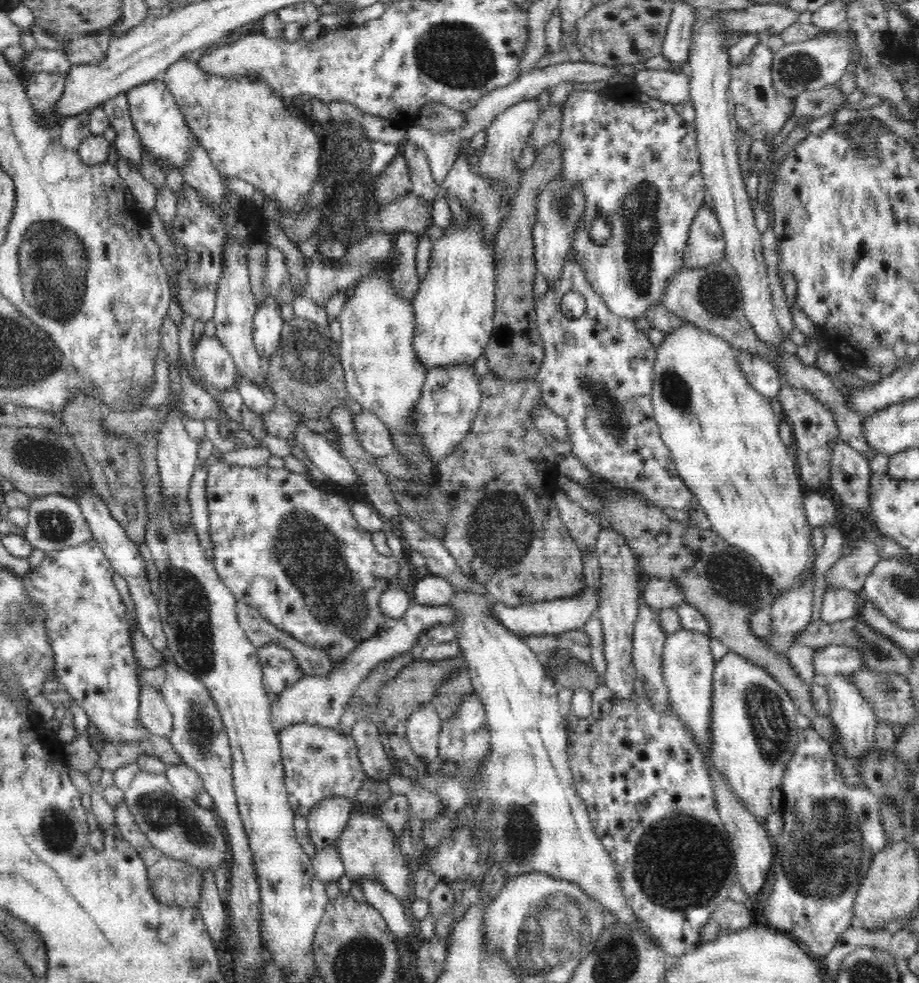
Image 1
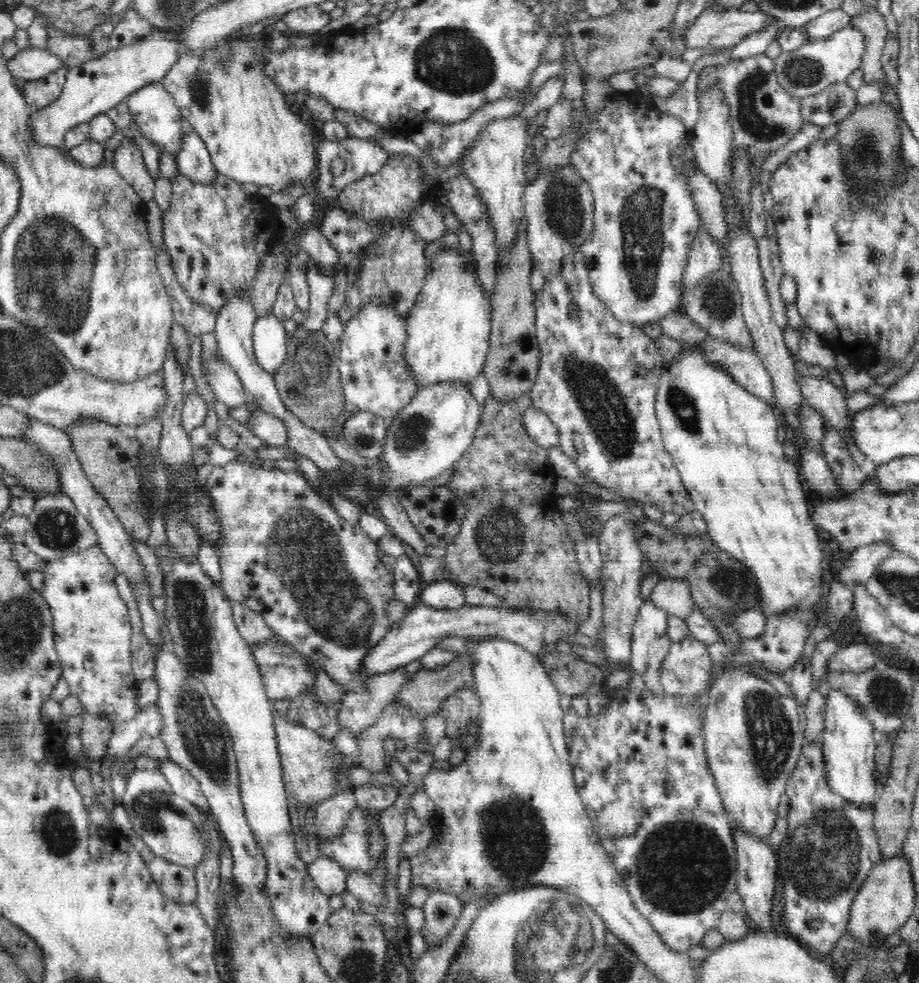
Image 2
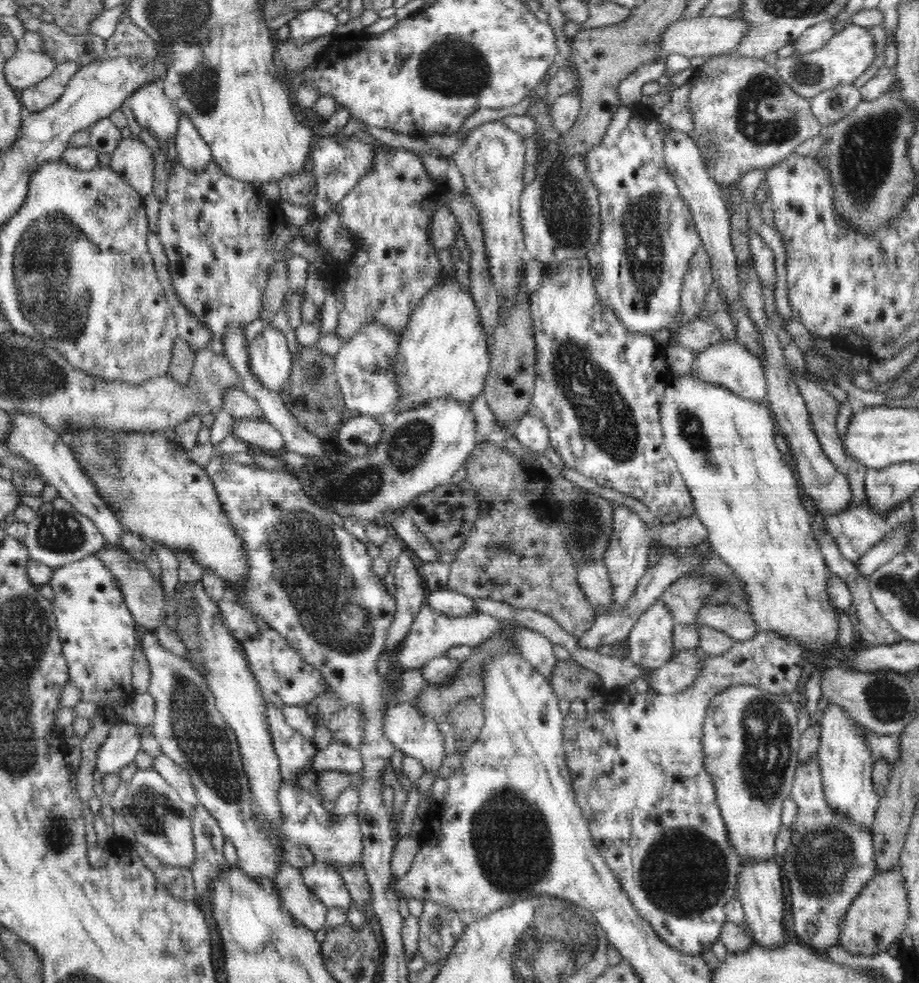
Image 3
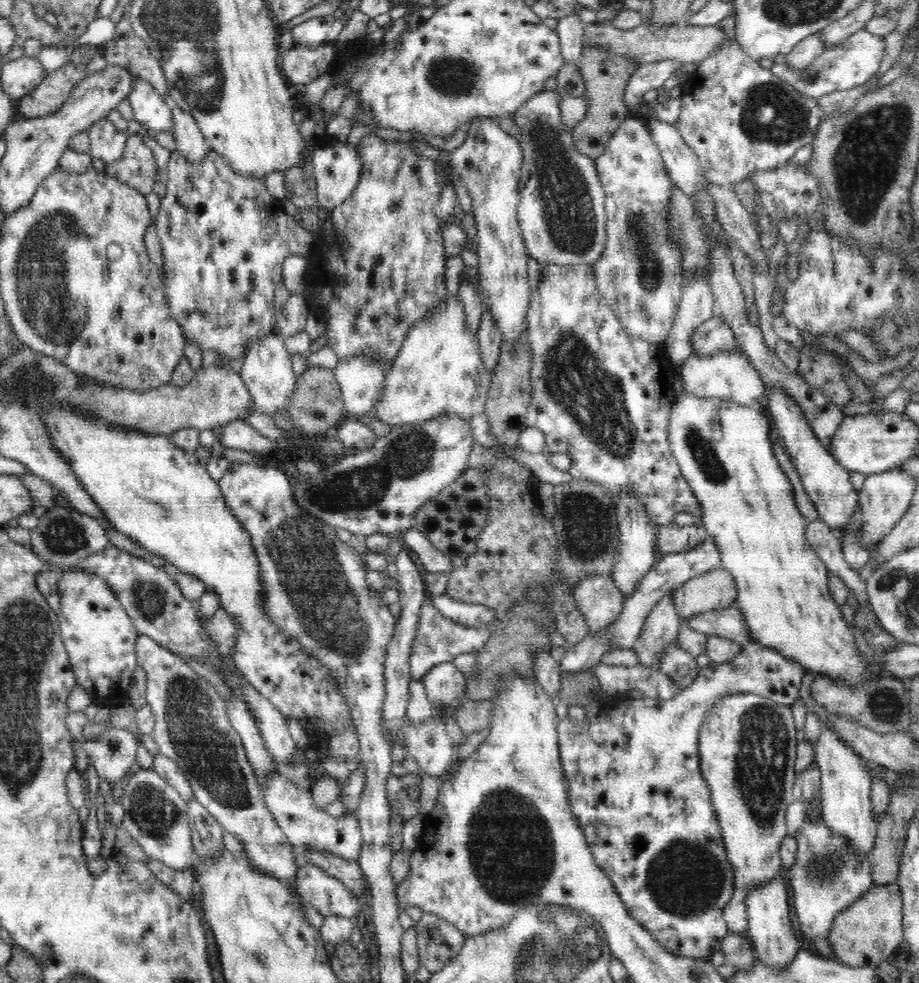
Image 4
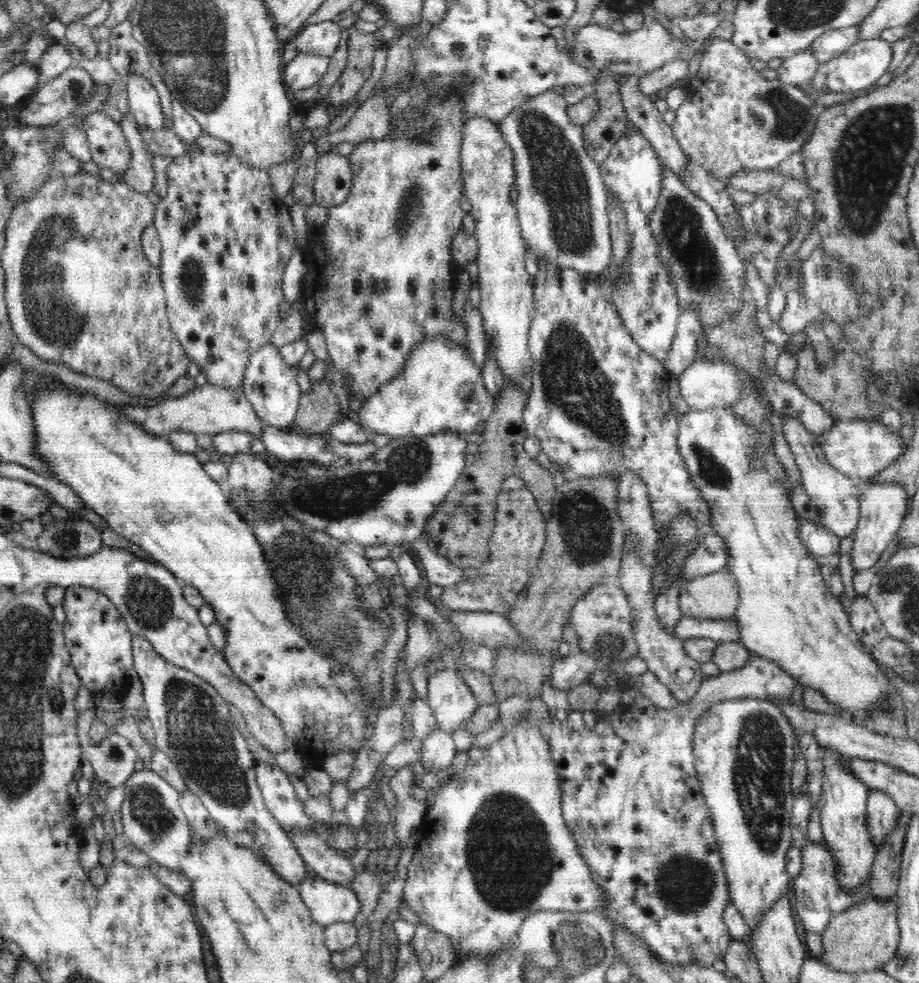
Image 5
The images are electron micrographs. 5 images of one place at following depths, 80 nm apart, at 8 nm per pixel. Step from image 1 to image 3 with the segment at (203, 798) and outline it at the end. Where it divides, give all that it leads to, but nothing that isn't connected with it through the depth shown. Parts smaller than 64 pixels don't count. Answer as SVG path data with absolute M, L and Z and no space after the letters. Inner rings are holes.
M163 752L156 756L153 769L159 772L172 788L177 790L178 798L182 799L186 804L200 805L196 789L194 789L188 773L169 756L166 756Z

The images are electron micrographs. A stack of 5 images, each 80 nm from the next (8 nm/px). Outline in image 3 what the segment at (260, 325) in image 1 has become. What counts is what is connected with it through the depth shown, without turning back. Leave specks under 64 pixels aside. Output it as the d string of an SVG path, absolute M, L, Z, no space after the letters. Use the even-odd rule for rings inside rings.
M272 326L265 328L250 342L249 353L252 373L266 389L280 396L292 366L292 353L284 334Z

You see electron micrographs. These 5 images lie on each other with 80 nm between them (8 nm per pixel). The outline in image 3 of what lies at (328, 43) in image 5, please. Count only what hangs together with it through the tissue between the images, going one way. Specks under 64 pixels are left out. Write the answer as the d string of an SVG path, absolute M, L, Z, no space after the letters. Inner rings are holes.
M306 9L288 22L290 27L289 40L292 40L298 46L302 46L309 43L313 38L332 34L338 24L335 11Z

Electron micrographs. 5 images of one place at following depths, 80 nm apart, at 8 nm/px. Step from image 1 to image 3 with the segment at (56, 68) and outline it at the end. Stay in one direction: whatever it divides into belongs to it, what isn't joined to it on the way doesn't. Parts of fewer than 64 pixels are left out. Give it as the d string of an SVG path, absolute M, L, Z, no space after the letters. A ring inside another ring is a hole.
M21 48L5 62L4 75L12 89L24 90L28 85L34 86L44 80L57 65L50 55L42 51Z

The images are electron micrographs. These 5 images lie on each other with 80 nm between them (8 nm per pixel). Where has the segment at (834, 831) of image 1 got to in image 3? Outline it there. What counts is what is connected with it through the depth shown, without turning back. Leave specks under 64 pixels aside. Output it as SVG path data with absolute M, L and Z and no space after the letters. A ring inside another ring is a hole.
M817 754L800 761L795 771L796 776L789 797L797 804L798 812L791 826L791 843L787 846L785 855L780 858L779 863L782 878L786 878L789 882L792 932L796 934L799 942L817 953L824 954L828 948L838 943L840 924L844 922L846 911L856 896L862 892L864 885L877 873L873 833L828 805L824 797L823 778Z

